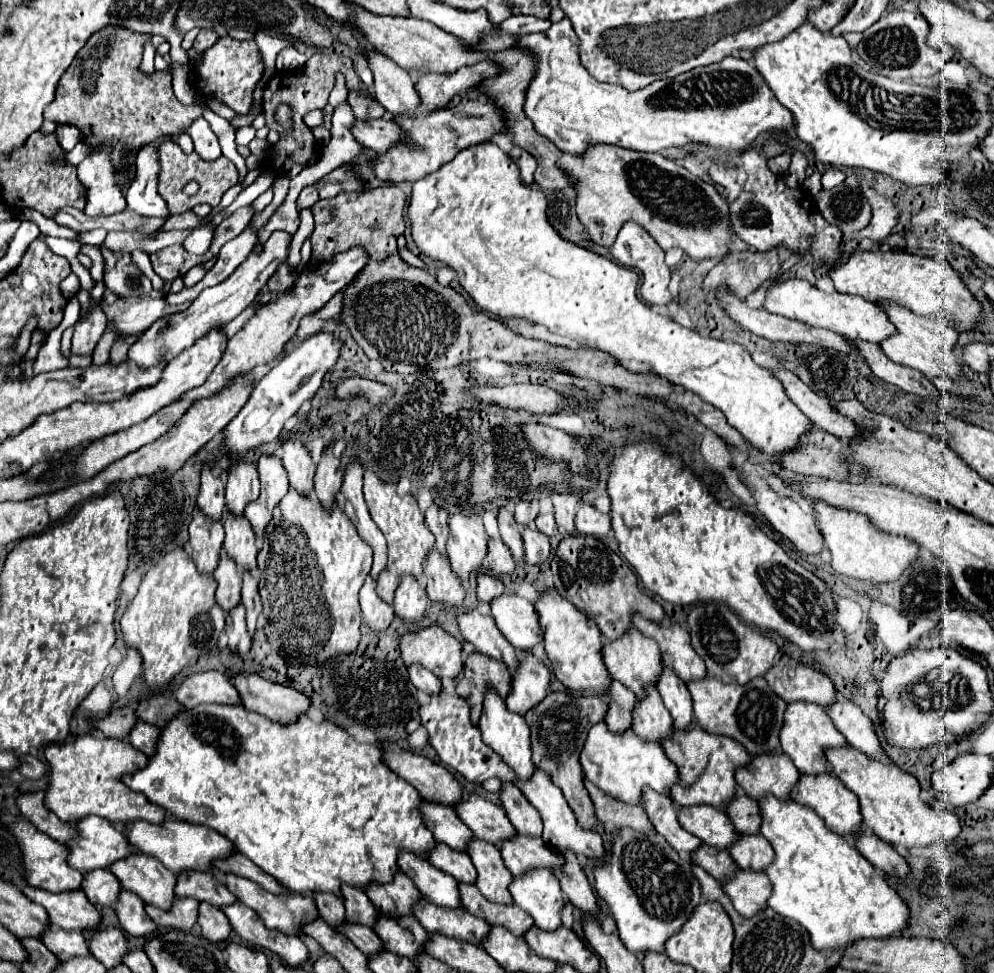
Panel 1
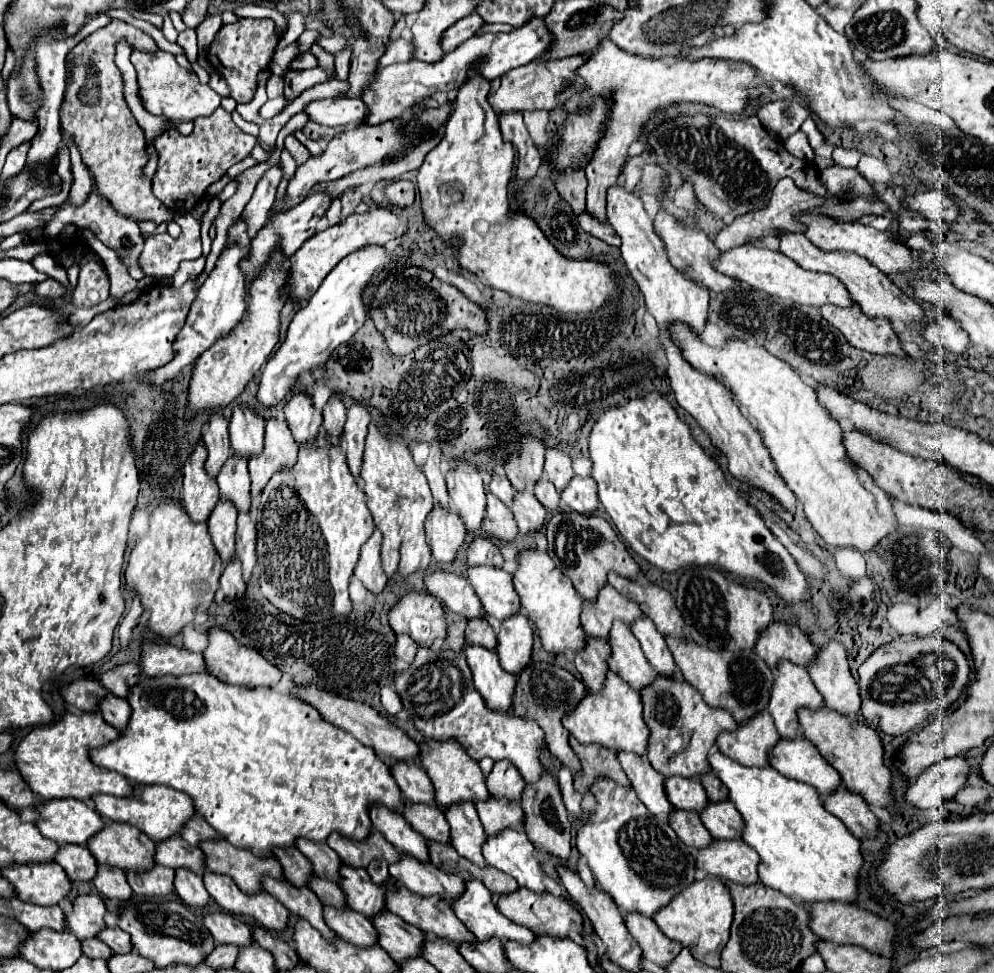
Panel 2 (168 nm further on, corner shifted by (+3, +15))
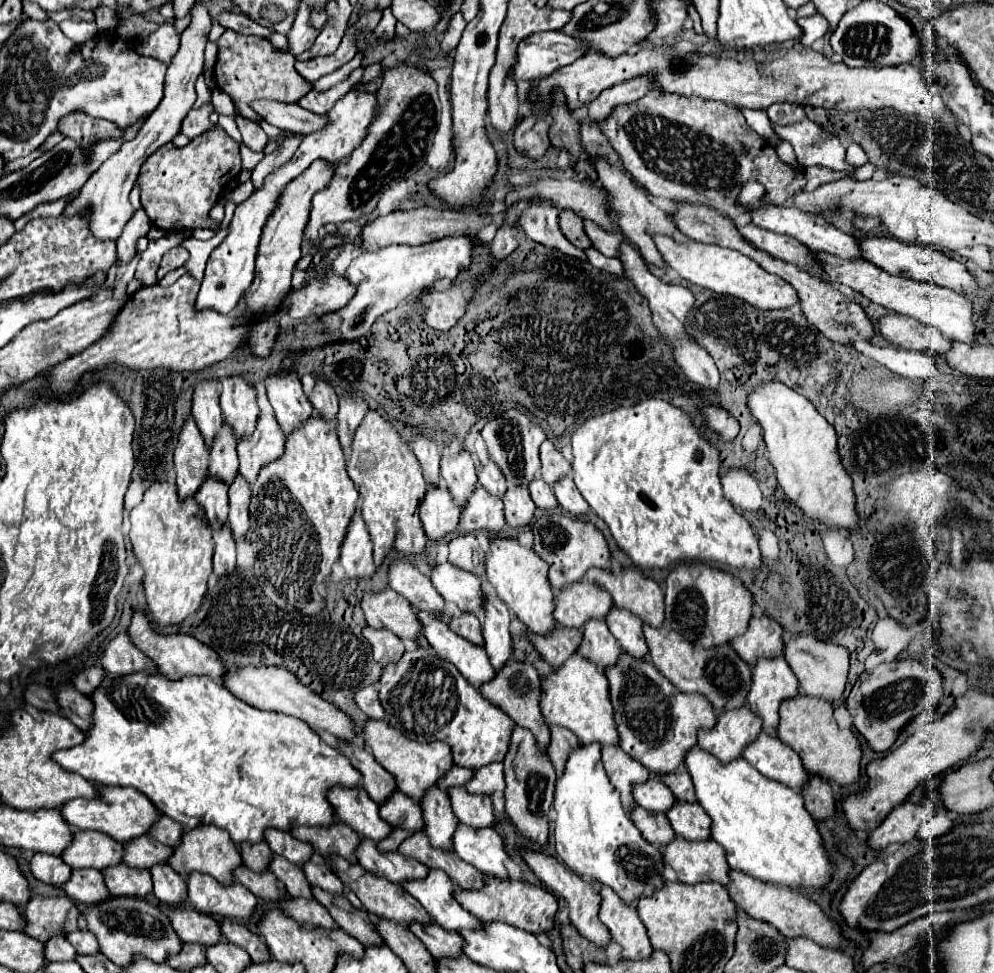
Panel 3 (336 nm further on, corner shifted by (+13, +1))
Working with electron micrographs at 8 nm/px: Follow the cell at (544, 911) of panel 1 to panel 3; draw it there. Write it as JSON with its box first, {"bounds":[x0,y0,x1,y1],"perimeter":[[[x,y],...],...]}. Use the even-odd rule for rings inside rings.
{"bounds":[453,824,509,880],"perimeter":[[[459,824],[459,830],[453,836],[453,848],[461,860],[475,866],[487,878],[509,880],[509,872],[505,868],[509,854],[503,838],[493,828],[471,830],[469,826]]]}

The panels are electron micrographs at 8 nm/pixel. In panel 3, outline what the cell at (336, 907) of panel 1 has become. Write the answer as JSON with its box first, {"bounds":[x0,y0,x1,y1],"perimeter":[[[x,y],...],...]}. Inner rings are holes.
{"bounds":[241,842,273,872],"perimeter":[[[245,842],[241,846],[241,854],[243,854],[243,860],[245,860],[247,868],[251,868],[255,872],[269,870],[269,862],[273,858],[273,852],[271,852],[271,848],[265,842],[259,842],[255,846],[251,846],[251,844]]]}

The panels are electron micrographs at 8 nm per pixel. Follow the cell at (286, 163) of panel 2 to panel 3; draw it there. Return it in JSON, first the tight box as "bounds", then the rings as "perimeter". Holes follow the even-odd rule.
{"bounds":[241,144,263,170],"perimeter":[[[241,144],[241,158],[243,158],[243,170],[253,170],[259,160],[263,160],[263,152],[251,152],[245,144]]]}

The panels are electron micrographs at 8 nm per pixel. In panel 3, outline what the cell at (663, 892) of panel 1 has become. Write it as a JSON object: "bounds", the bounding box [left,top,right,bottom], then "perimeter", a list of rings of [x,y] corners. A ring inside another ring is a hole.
{"bounds":[553,746,665,904],"perimeter":[[[581,746],[577,754],[571,754],[571,758],[565,764],[563,776],[555,784],[555,802],[553,808],[557,810],[555,820],[555,848],[563,864],[579,874],[581,878],[597,884],[597,886],[609,886],[615,890],[615,894],[625,904],[635,904],[643,896],[653,896],[655,890],[661,890],[665,886],[663,868],[665,860],[657,846],[647,842],[639,828],[633,824],[629,814],[623,810],[619,802],[619,792],[611,786],[603,764],[601,764],[601,746]]]}

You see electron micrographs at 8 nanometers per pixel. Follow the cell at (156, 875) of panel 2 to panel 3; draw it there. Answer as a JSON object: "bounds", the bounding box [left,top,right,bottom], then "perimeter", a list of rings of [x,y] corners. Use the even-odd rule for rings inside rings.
{"bounds":[103,864,153,898],"perimeter":[[[119,864],[119,866],[111,866],[109,870],[103,870],[103,878],[109,892],[115,898],[121,898],[121,896],[145,898],[147,894],[153,892],[149,870],[135,870],[135,868],[129,868],[127,864]]]}

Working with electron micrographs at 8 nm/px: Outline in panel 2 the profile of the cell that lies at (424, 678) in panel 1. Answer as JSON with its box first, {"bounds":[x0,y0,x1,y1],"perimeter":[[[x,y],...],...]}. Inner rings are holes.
{"bounds":[395,634,417,662],"perimeter":[[[397,634],[397,644],[395,644],[395,656],[403,658],[405,662],[413,662],[417,652],[417,644],[413,642],[411,636],[405,634]]]}

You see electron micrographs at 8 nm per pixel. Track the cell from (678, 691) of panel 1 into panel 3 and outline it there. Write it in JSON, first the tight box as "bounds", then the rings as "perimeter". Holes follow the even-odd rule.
{"bounds":[605,608,647,660],"perimeter":[[[613,608],[605,622],[607,622],[611,634],[619,640],[621,648],[627,654],[631,654],[637,660],[645,660],[647,644],[645,644],[643,622],[641,620],[637,620],[633,614],[627,614],[625,610]]]}

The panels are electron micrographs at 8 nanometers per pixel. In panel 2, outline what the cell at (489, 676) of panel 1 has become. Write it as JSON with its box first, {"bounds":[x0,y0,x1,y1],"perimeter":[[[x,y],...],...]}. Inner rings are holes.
{"bounds":[465,618,497,650],"perimeter":[[[485,618],[477,620],[467,620],[467,630],[465,630],[465,642],[469,644],[479,644],[489,650],[497,646],[497,634],[491,628],[491,624]]]}

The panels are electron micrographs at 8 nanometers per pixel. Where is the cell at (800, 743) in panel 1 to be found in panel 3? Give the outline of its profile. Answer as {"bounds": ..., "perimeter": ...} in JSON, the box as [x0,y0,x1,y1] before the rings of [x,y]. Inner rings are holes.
{"bounds":[747,658,799,732],"perimeter":[[[785,658],[759,660],[753,668],[753,686],[747,696],[749,708],[763,720],[763,728],[777,732],[779,706],[799,694],[799,682]]]}

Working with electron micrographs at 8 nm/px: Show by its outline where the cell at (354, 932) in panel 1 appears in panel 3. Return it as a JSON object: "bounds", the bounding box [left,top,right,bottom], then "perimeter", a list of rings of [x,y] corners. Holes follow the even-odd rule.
{"bounds":[269,856,313,898],"perimeter":[[[275,856],[269,870],[285,884],[287,892],[293,896],[293,898],[313,898],[311,894],[311,884],[307,882],[303,870],[299,870],[295,864],[287,862],[285,858],[279,858]]]}

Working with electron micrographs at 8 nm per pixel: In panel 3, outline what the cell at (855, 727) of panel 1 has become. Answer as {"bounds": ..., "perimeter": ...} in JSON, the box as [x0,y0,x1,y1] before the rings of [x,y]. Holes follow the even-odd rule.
{"bounds":[785,636,849,702],"perimeter":[[[791,636],[785,640],[785,660],[795,672],[801,692],[805,696],[815,696],[827,702],[841,702],[845,684],[847,684],[847,672],[849,672],[849,650],[845,646],[835,646],[821,642],[813,636]]]}

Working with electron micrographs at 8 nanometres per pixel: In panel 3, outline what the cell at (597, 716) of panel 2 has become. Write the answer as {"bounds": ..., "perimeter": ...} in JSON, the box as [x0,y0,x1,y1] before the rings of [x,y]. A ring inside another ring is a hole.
{"bounds":[541,654,621,746],"perimeter":[[[581,654],[571,656],[561,668],[553,670],[551,676],[543,678],[541,712],[549,726],[563,726],[571,730],[581,744],[597,742],[601,746],[617,746],[621,742],[615,724],[615,710],[611,704],[607,676],[597,670],[595,664],[587,662]]]}

